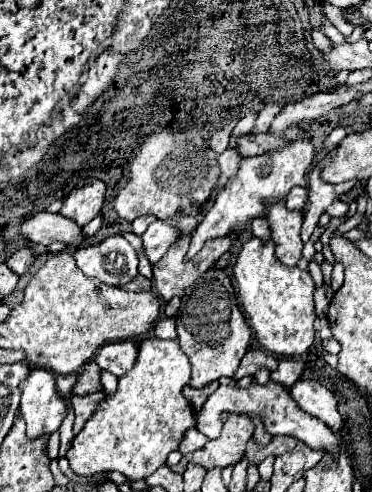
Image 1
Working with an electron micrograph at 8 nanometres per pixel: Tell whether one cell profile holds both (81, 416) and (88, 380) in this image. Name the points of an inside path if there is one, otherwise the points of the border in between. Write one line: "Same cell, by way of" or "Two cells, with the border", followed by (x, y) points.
Two cells, with the border (74, 394), (88, 395), (103, 390)

